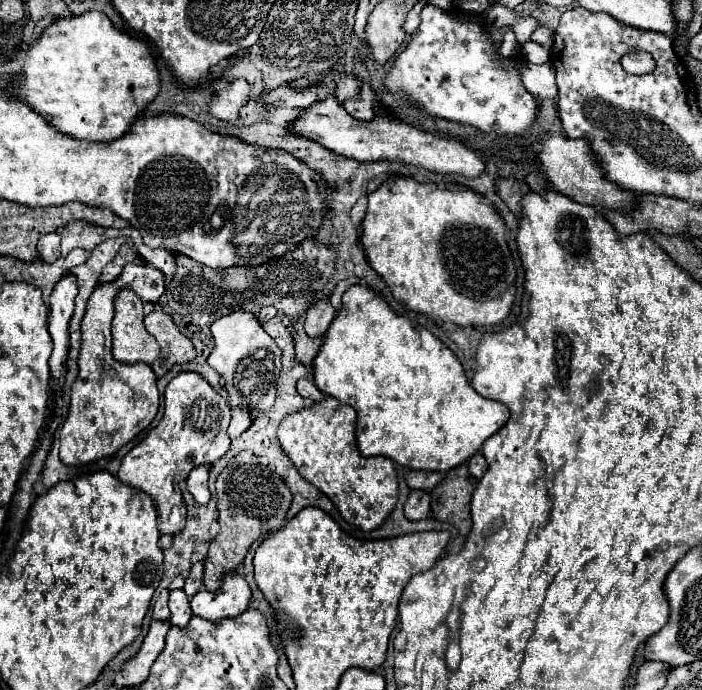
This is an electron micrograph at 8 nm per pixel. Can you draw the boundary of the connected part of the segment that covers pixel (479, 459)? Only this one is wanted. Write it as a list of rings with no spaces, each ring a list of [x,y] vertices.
[[[477,452],[477,454],[469,460],[469,472],[471,472],[475,478],[481,478],[481,476],[485,474],[485,470],[487,470],[487,462],[485,462],[483,454]]]

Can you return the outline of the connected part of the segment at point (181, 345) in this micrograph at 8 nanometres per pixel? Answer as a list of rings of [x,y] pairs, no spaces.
[[[153,310],[145,318],[145,326],[147,326],[147,332],[151,336],[155,336],[155,340],[161,346],[161,354],[159,354],[157,362],[151,366],[157,378],[165,376],[165,372],[171,370],[171,366],[191,362],[197,356],[191,340],[185,338],[177,330],[177,326],[173,324],[173,318],[169,314],[165,314],[163,310]]]

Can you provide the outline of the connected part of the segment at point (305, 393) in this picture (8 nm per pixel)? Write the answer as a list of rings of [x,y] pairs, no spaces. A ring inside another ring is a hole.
[[[301,378],[301,380],[297,382],[297,392],[299,392],[303,398],[309,398],[309,400],[313,400],[313,402],[321,402],[321,400],[325,398],[325,394],[323,394],[311,380],[307,380],[307,378]]]

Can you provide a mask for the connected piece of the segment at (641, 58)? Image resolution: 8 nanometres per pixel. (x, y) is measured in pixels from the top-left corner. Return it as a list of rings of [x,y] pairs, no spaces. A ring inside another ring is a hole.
[[[629,52],[625,54],[625,58],[621,58],[623,62],[623,68],[633,74],[633,76],[645,76],[645,74],[651,74],[655,70],[655,62],[653,58],[649,58],[649,54],[645,52]]]

